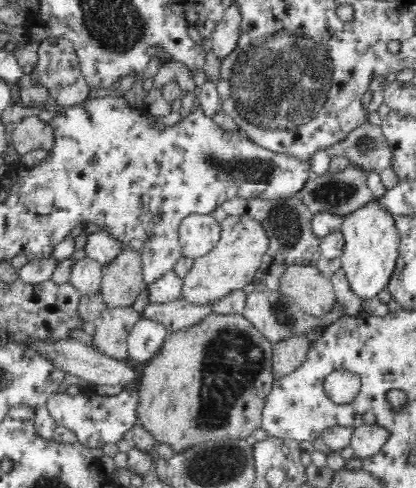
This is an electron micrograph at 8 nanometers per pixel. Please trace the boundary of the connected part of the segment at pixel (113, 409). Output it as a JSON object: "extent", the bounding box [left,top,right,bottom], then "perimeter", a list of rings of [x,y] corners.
{"extent":[48,385,139,448],"perimeter":[[[67,385],[67,391],[64,393],[55,393],[48,403],[48,411],[61,424],[74,431],[79,441],[88,448],[97,446],[100,448],[103,444],[121,441],[123,434],[131,430],[137,421],[135,407],[139,395],[137,389],[133,387],[124,387],[123,391],[117,395],[98,396],[94,394],[92,398],[86,397],[82,392],[77,391],[73,385]]]}

